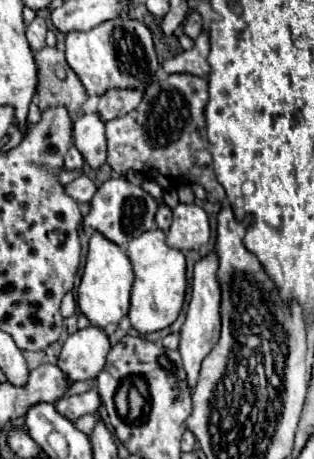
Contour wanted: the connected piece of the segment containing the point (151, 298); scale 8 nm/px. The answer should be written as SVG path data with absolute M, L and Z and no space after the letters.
M155 228L131 240L127 244L127 256L135 270L135 282L133 282L131 302L129 302L129 312L127 312L131 326L139 334L157 332L157 330L171 326L183 308L185 290L187 290L183 252L169 248L165 242L165 232Z

